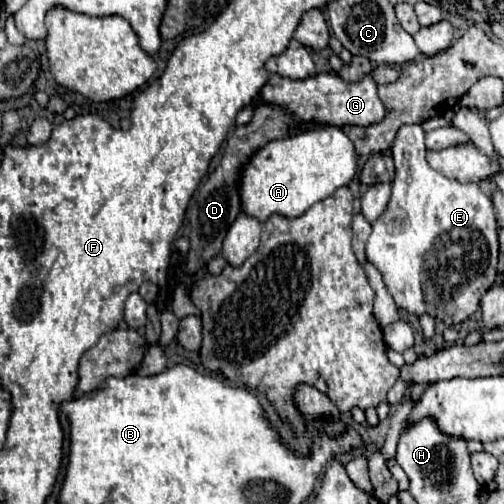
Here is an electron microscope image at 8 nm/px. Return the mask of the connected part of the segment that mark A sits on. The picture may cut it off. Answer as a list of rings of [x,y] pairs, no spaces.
[[[319,126],[313,130],[299,132],[285,140],[269,142],[265,150],[259,150],[253,156],[253,162],[245,166],[245,178],[241,178],[241,206],[245,206],[243,210],[245,214],[251,214],[261,222],[265,222],[269,214],[285,214],[287,218],[297,218],[315,202],[329,198],[337,188],[349,186],[357,174],[359,174],[359,156],[347,134],[337,126]]]

